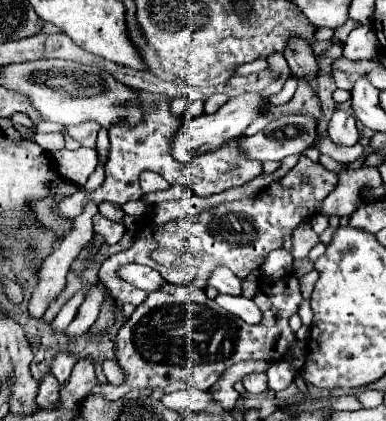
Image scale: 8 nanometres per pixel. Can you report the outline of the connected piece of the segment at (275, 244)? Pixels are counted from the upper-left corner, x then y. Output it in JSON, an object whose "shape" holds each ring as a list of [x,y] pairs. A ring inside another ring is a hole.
{"shape":[[[300,156],[298,164],[278,182],[264,188],[254,198],[244,198],[236,202],[222,202],[212,210],[206,210],[202,214],[194,214],[184,220],[170,220],[162,226],[146,220],[146,226],[142,226],[138,238],[132,242],[132,246],[124,252],[118,252],[110,256],[100,266],[100,280],[104,286],[112,292],[112,296],[118,300],[120,306],[124,304],[142,304],[146,298],[146,292],[130,286],[118,276],[118,268],[122,268],[128,262],[144,264],[154,270],[158,270],[170,284],[192,284],[198,288],[208,286],[208,278],[216,266],[230,268],[238,278],[246,278],[252,270],[260,268],[266,256],[282,248],[284,236],[292,234],[298,224],[312,218],[320,206],[320,202],[338,186],[338,174],[326,170],[320,162],[312,162],[306,156]],[[302,176],[308,178],[308,182],[302,184]],[[324,192],[324,196],[320,196]],[[156,248],[174,248],[182,254],[188,254],[188,264],[180,268],[180,272],[168,272],[168,268],[156,264],[150,258],[150,252]]]}

